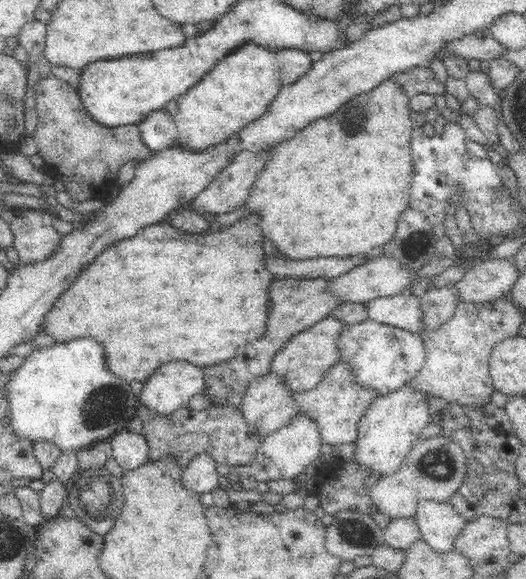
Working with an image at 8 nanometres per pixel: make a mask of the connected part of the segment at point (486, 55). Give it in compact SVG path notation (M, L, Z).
M466 35L464 38L460 38L457 41L450 42L448 46L446 46L446 50L440 54L441 56L445 55L448 51L458 51L464 55L467 59L476 59L479 61L490 61L494 60L498 57L502 58L510 52L510 47L500 43L500 41L496 40L493 36L484 36L482 38L476 38L475 36Z

